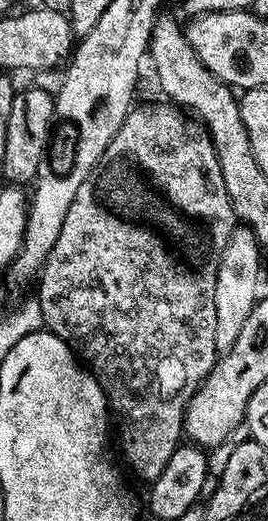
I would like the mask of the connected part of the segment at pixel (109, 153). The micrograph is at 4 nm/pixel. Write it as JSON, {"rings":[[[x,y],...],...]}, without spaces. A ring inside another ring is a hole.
{"rings":[[[161,102],[155,108],[135,107],[126,113],[126,120],[120,126],[116,138],[104,150],[102,161],[96,171],[76,190],[76,198],[72,198],[72,206],[68,206],[68,214],[64,214],[64,226],[60,226],[60,238],[56,238],[56,246],[48,254],[43,264],[40,279],[37,281],[36,299],[40,302],[43,325],[71,348],[74,355],[95,378],[102,383],[106,400],[110,403],[110,411],[117,417],[116,436],[122,439],[122,456],[126,464],[145,482],[153,482],[164,474],[164,466],[168,466],[168,458],[180,446],[178,439],[184,436],[186,407],[202,385],[202,379],[214,369],[220,359],[216,346],[216,274],[220,266],[220,258],[224,254],[224,246],[228,246],[228,238],[236,227],[234,207],[228,198],[228,190],[224,186],[224,174],[220,174],[220,162],[216,158],[214,143],[205,128],[187,113]]]}

